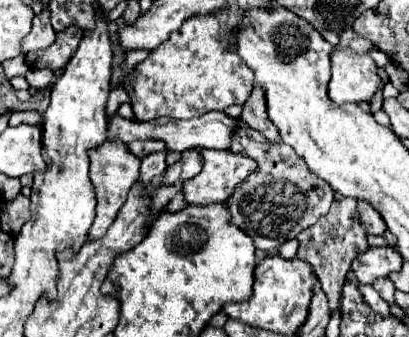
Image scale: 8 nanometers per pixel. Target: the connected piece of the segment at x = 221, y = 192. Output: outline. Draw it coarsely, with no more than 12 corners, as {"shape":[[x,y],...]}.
{"shape":[[202,152],[202,170],[184,182],[184,200],[224,204],[254,160]]}

